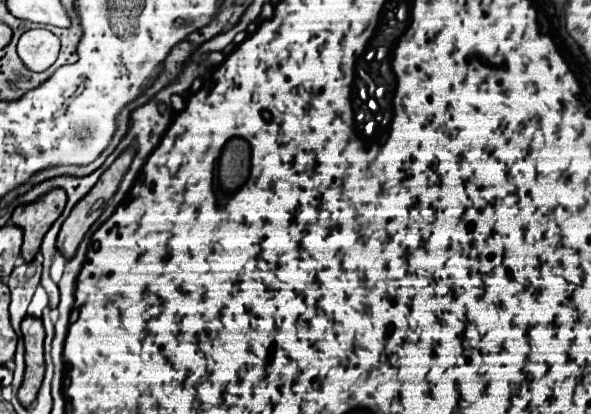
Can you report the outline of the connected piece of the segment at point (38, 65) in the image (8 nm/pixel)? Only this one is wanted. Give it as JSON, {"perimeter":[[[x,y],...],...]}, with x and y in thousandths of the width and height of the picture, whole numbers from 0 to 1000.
{"perimeter":[[[47,72],[30,101],[30,135],[54,174],[74,174],[85,164],[102,121],[102,97],[81,72]]]}

